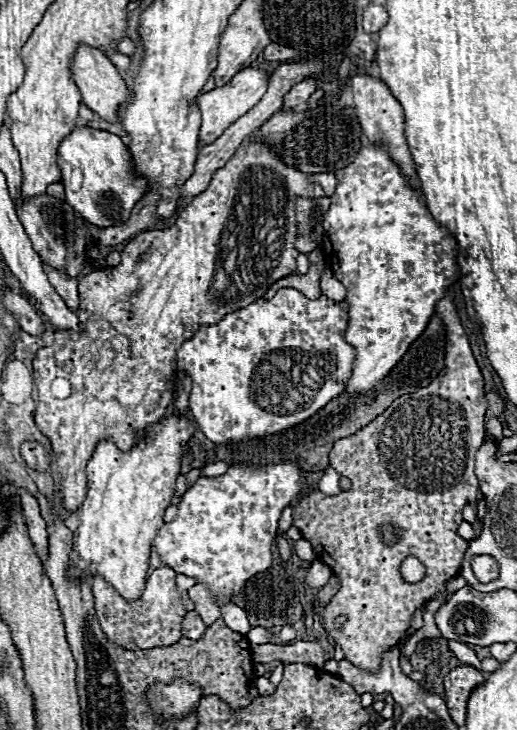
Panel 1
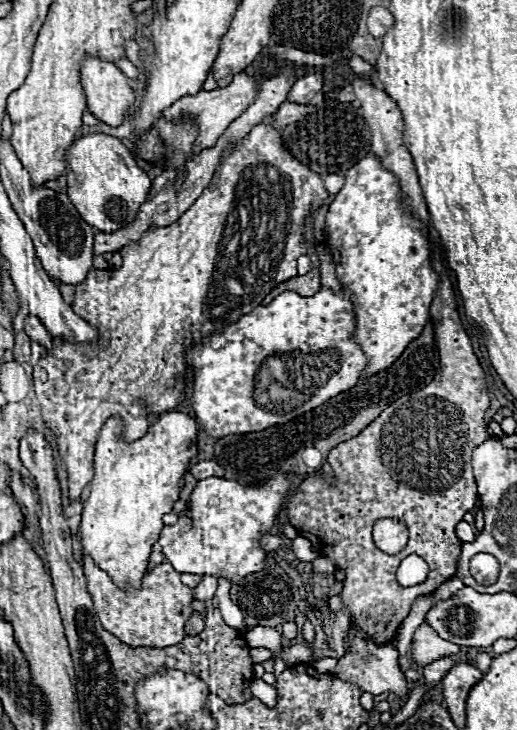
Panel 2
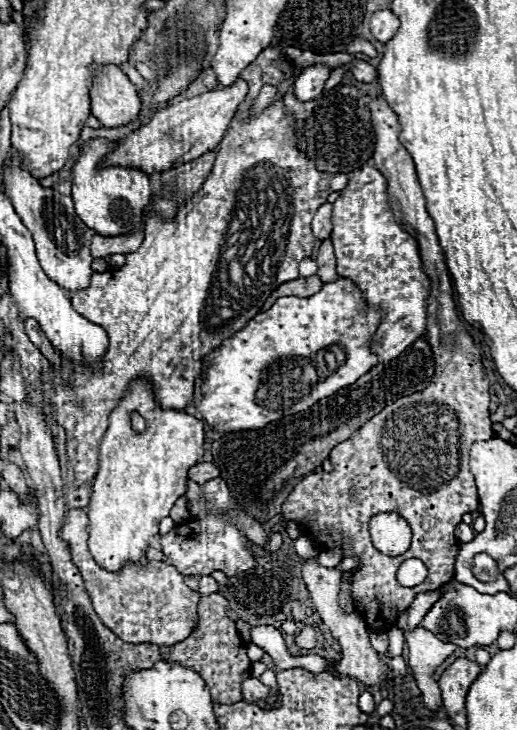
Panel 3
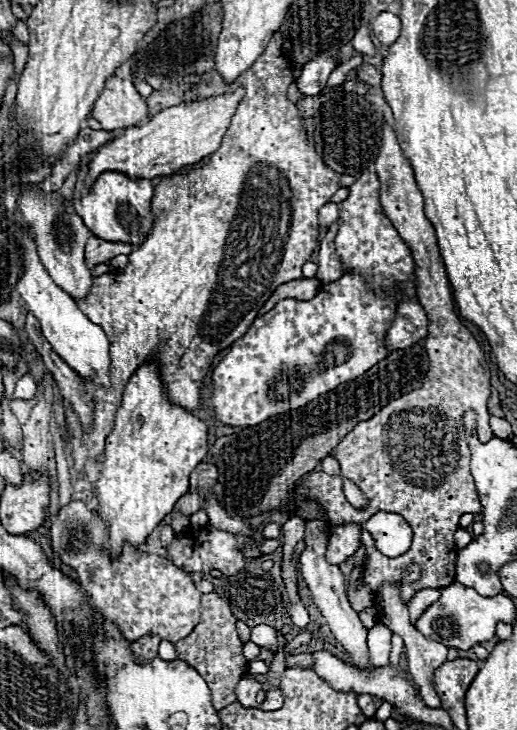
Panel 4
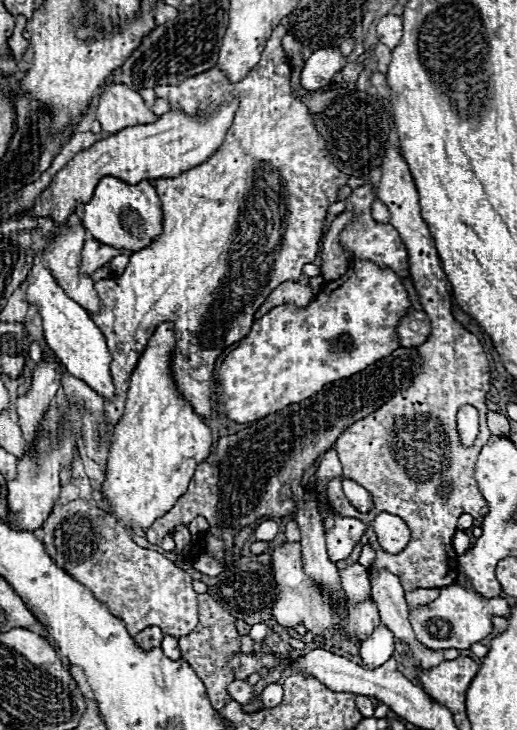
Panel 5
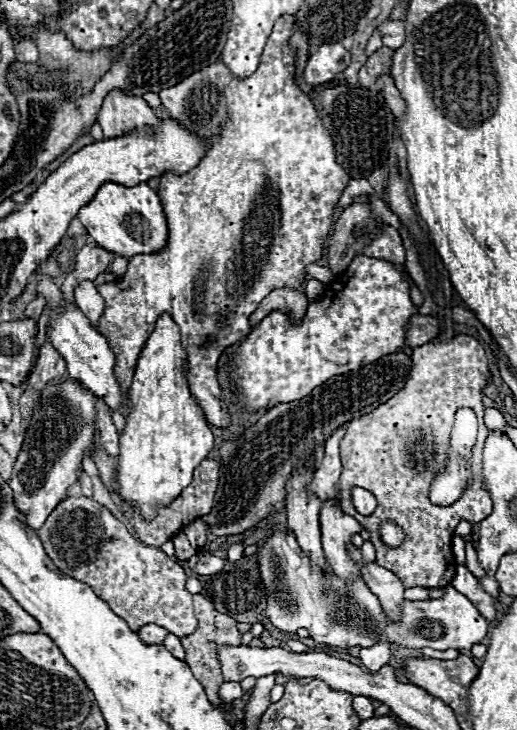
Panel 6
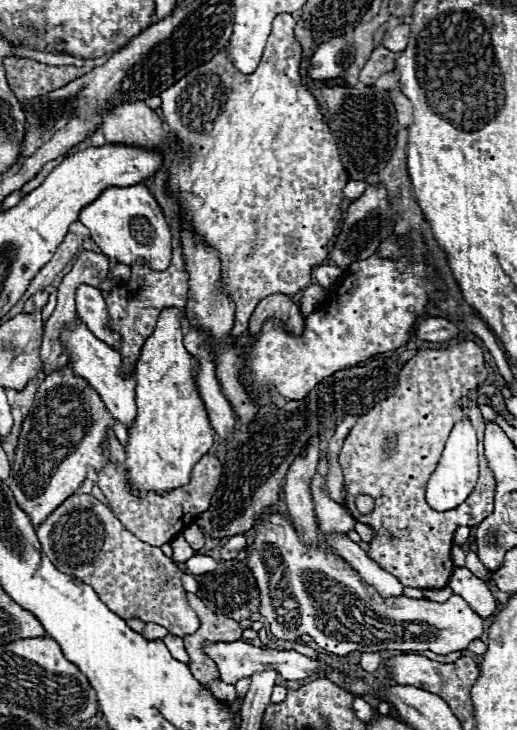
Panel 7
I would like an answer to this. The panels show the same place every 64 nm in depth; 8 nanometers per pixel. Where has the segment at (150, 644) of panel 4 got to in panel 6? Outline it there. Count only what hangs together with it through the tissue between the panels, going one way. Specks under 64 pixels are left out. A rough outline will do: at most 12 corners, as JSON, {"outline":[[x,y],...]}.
{"outline":[[146,624],[138,634],[146,644],[162,644],[166,630]]}

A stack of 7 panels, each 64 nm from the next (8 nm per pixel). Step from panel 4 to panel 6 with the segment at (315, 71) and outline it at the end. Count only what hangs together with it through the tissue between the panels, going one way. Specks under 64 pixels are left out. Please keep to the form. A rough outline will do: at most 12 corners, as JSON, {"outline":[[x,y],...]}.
{"outline":[[324,44],[304,68],[308,84],[324,84],[350,66],[350,52]]}

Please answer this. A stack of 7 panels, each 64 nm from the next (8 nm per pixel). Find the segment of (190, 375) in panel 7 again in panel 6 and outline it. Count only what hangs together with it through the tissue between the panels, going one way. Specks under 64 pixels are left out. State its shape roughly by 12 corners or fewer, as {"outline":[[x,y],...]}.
{"outline":[[170,314],[146,340],[120,434],[144,518],[214,448]]}

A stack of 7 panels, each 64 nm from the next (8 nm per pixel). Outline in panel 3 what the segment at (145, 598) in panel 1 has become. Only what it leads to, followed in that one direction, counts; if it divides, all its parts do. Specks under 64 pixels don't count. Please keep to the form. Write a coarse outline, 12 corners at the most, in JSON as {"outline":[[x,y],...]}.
{"outline":[[88,516],[58,536],[96,614],[120,640],[172,646],[198,622],[200,594],[170,562],[104,570]]}

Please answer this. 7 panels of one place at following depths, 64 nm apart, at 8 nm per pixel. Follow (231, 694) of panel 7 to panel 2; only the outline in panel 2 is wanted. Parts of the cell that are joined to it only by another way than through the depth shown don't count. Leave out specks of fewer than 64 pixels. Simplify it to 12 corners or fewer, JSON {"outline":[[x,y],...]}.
{"outline":[[252,680],[250,692],[254,698],[276,704],[276,690],[264,680]]}

